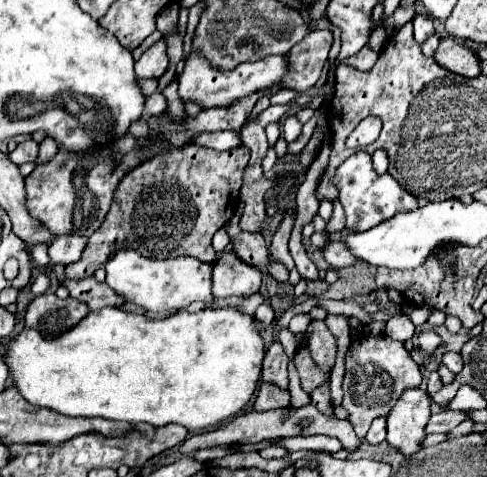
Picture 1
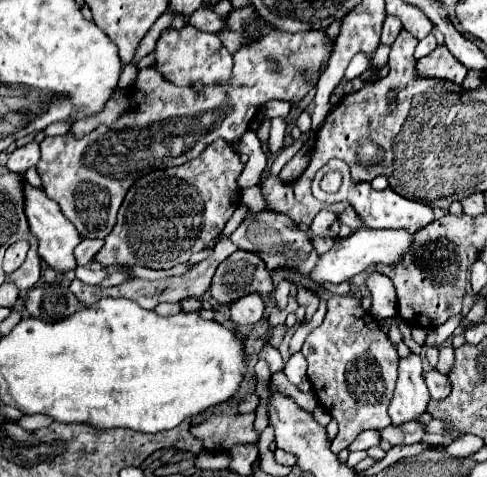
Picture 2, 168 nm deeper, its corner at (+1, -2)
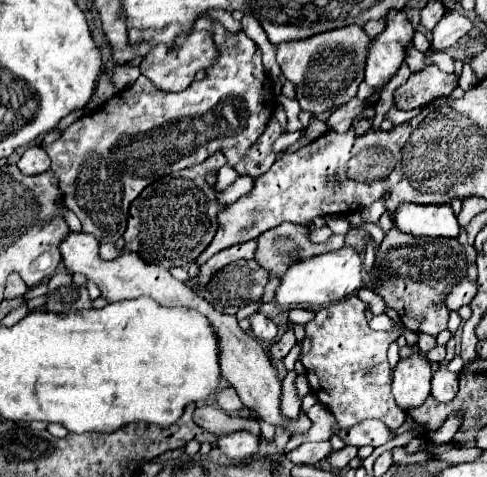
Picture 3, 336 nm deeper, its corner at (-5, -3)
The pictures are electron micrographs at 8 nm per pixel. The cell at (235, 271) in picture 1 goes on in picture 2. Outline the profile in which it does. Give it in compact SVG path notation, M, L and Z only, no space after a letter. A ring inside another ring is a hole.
M244 295L244 299L236 299L230 307L232 321L238 325L252 325L262 319L264 313L264 303L260 295Z

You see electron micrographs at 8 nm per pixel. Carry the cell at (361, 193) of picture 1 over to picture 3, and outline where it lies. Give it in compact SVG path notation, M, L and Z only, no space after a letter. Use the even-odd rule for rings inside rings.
M402 204L392 216L394 216L396 228L412 236L432 236L432 238L434 236L446 236L446 238L460 236L460 226L450 204L440 204L440 206Z

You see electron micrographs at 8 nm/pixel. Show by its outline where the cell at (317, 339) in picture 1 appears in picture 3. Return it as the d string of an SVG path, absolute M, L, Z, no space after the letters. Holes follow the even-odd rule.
M356 294L340 300L332 306L326 306L316 312L314 320L310 320L304 330L306 338L310 338L312 346L302 356L302 364L306 368L306 378L310 382L312 394L316 394L318 402L330 408L342 428L350 428L360 424L362 420L376 418L382 420L390 430L396 430L404 424L406 412L396 408L394 396L390 392L390 366L388 366L388 346L402 334L400 328L392 332L374 332L368 328L366 310L370 306L364 304Z

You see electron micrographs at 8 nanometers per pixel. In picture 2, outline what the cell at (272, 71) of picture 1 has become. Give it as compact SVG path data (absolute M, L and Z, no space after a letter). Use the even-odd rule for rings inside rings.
M186 25L182 29L168 27L166 31L162 31L154 53L156 53L154 67L160 73L164 73L164 77L174 85L194 87L196 83L202 83L206 87L228 83L228 79L232 79L232 63L234 63L232 55L224 49L224 45L220 43L220 39L216 39L216 35L198 31L192 25Z

